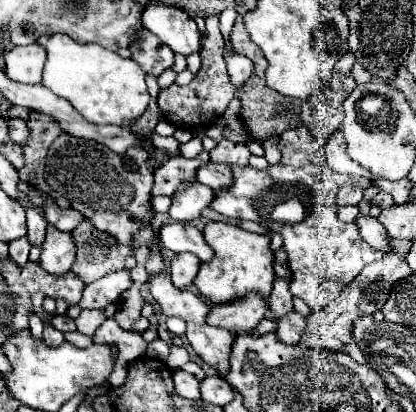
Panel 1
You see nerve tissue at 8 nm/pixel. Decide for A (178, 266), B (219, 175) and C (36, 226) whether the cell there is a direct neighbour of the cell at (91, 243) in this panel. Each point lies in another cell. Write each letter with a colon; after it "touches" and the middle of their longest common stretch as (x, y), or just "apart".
A: apart
B: apart
C: apart

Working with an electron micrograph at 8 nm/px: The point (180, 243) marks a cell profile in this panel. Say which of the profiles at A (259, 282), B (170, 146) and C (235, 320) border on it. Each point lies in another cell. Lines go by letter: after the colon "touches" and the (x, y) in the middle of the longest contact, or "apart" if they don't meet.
A: touches (209, 247)
B: apart
C: apart

